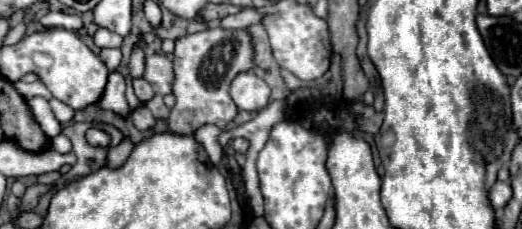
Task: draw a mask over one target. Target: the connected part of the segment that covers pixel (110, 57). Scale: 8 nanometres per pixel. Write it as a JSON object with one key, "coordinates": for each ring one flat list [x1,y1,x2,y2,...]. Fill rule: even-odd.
{"coordinates":[[103,48,99,56,109,70,117,70,117,66,121,62,121,50,119,48]]}

